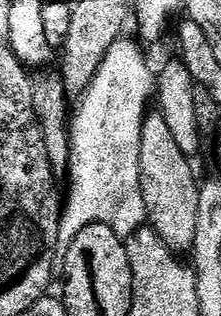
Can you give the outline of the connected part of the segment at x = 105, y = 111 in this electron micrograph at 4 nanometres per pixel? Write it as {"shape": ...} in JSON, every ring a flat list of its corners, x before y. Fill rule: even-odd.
{"shape":[[124,36,109,48,97,76,93,80,87,93,82,95,83,102,73,114,70,123,71,135,71,164,69,179,71,191,66,191,65,205,61,210,59,220,59,250,66,252,77,240,77,232,81,228,89,228,89,224,109,224,113,232,124,240,144,229,148,221,147,205,141,196,141,172,139,171,139,157,141,156,141,130,143,121,147,119,149,107,157,94,157,78,151,74,151,66,143,55,144,47,138,41,130,42,130,37]]}

